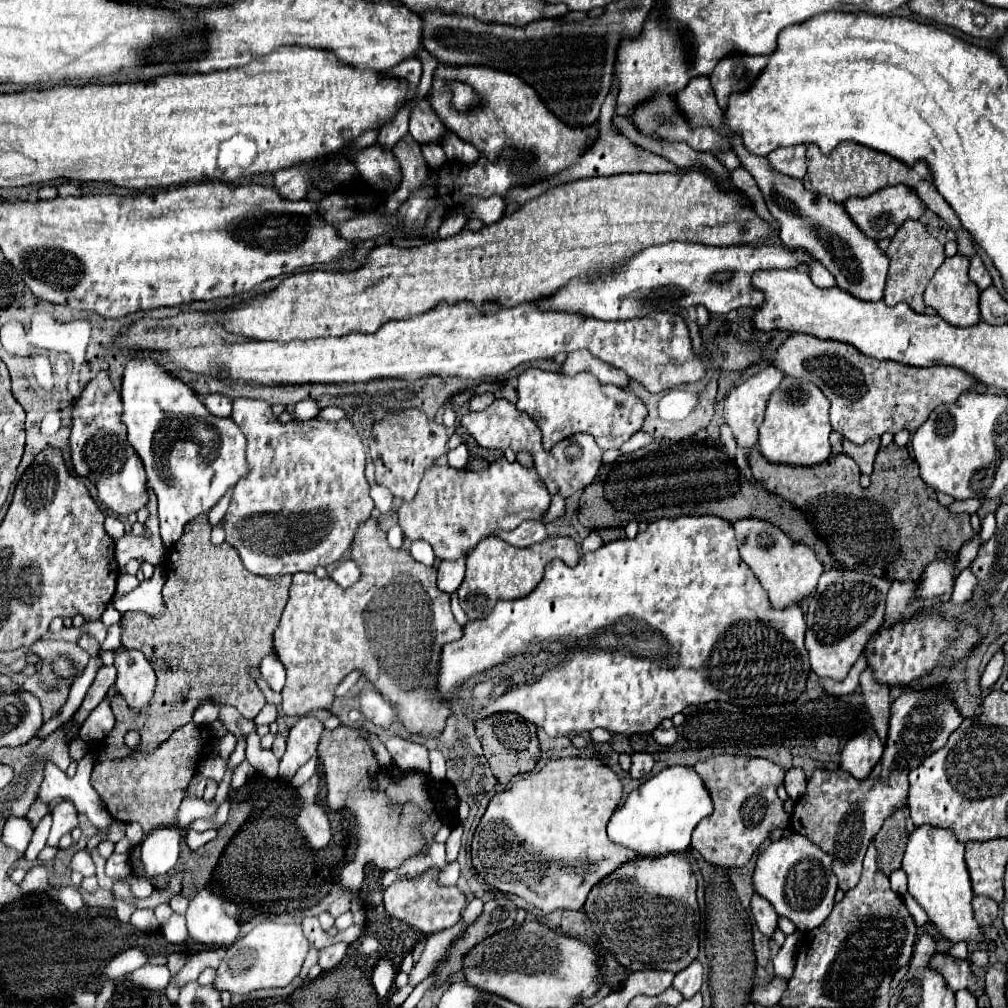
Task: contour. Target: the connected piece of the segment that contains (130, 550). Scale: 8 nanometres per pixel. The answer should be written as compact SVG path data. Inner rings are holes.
M147 486L147 494L149 494L149 502L147 502L147 510L149 516L145 520L145 534L141 536L133 536L129 542L125 542L125 536L119 540L119 546L115 546L115 560L119 564L119 568L123 568L131 558L141 558L153 566L157 566L167 550L165 542L161 540L159 534L159 518L157 518L157 498L155 492Z

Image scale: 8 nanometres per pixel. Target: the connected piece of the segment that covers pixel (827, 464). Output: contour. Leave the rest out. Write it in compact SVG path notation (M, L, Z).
M895 444L879 450L871 472L869 488L863 488L859 484L861 472L857 464L845 454L831 454L829 460L815 466L791 466L773 464L759 452L759 448L749 448L747 464L759 484L763 484L777 498L791 502L797 510L803 512L807 522L815 528L817 536L827 544L831 556L839 562L841 570L869 570L869 574L873 576L899 582L917 580L923 572L923 566L929 564L939 550L947 548L957 552L973 536L969 514L951 514L945 506L941 506L935 498L933 488L929 488L921 480L917 462L909 456L907 448L897 448Z

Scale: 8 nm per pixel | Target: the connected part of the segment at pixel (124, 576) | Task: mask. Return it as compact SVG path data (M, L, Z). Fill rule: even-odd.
M120 573L117 580L115 594L126 594L139 586L139 584L140 582L136 576L133 576L129 573Z

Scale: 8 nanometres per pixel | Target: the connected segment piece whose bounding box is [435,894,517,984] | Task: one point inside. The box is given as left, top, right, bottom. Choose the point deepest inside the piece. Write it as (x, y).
(498, 914)

